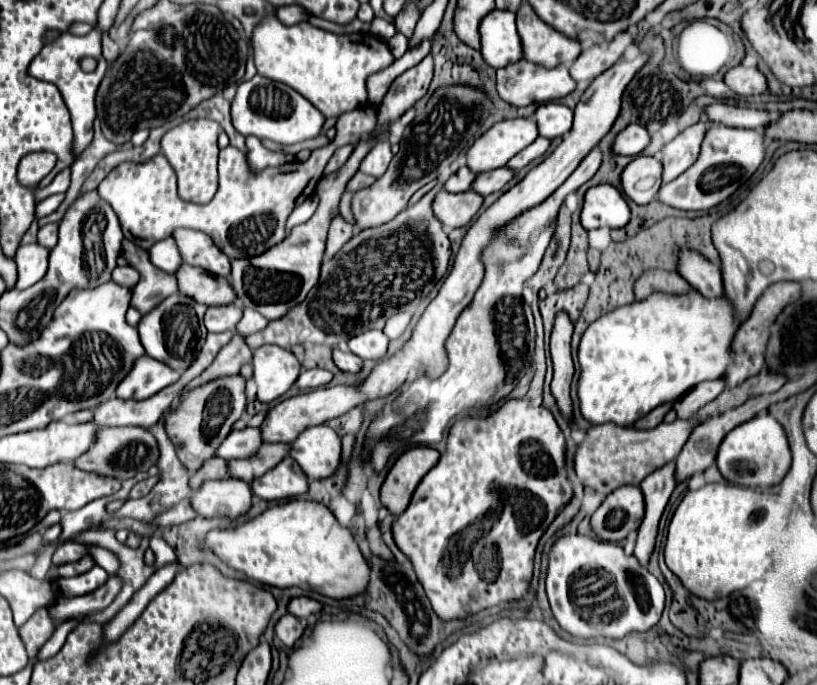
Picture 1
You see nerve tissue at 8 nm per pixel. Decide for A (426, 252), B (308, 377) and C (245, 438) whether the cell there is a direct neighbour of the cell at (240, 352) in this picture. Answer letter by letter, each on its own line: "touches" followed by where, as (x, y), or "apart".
A: touches (248, 344)
B: apart
C: apart

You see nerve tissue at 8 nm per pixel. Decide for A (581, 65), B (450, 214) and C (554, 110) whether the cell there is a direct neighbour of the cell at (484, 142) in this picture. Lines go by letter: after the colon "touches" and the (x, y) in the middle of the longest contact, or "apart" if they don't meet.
A: apart
B: apart
C: touches (536, 125)

